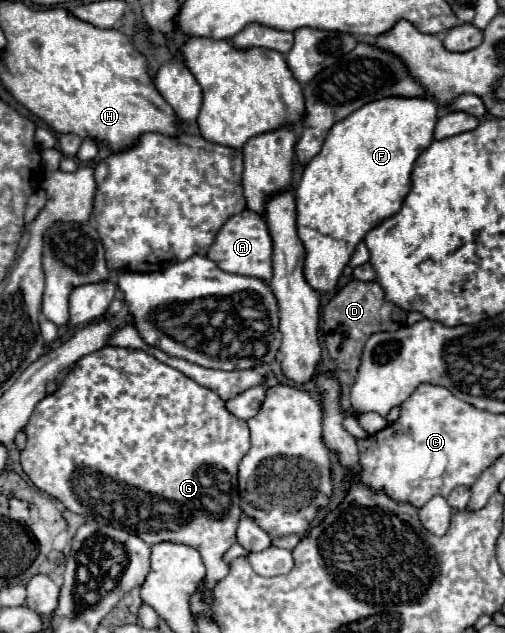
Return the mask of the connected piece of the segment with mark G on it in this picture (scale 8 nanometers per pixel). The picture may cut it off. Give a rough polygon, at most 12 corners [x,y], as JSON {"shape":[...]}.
{"shape":[[140,349],[78,361],[20,463],[228,575],[246,421]]}

